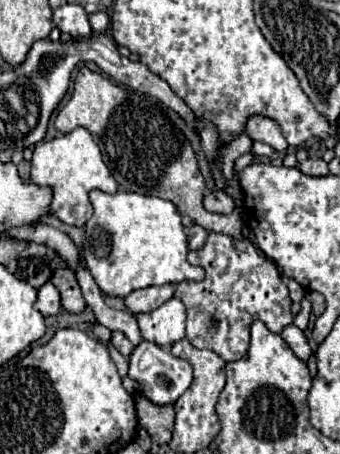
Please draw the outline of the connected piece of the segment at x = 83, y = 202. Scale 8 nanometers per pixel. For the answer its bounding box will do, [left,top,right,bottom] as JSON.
[31,128,117,226]

